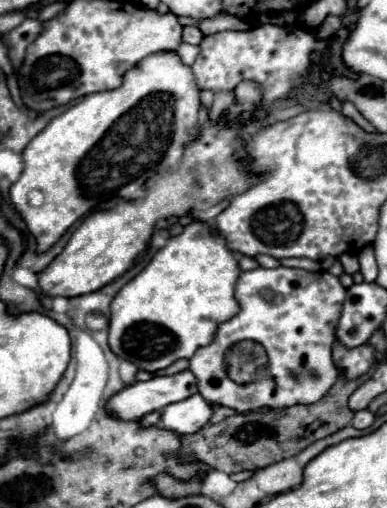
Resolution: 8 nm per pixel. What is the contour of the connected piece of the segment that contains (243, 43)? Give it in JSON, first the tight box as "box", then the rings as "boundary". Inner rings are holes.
{"box":[192,25,326,101],"boundary":[[[260,25],[250,31],[222,31],[204,37],[200,47],[202,51],[192,65],[200,89],[228,91],[244,79],[254,79],[264,87],[262,97],[266,101],[276,101],[290,91],[296,79],[304,79],[304,73],[310,65],[310,53],[324,53],[326,41],[316,41],[314,31],[308,27]]]}

